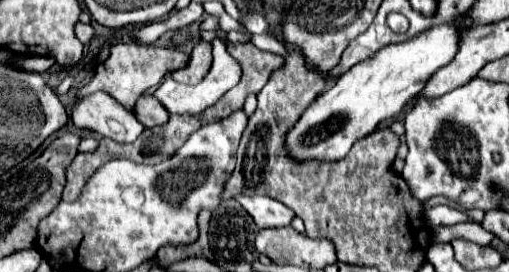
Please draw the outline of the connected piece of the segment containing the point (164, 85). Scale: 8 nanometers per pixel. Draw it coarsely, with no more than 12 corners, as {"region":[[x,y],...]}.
{"region":[[223,38],[197,86],[165,78],[153,92],[171,114],[201,114],[241,78]]}

